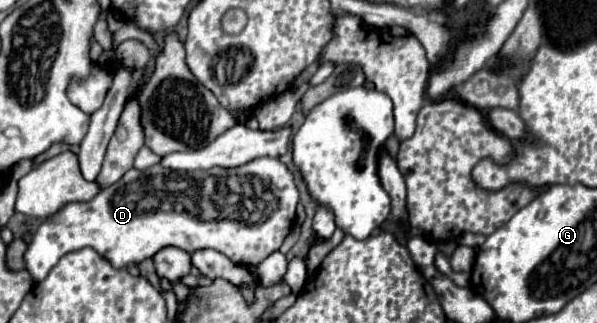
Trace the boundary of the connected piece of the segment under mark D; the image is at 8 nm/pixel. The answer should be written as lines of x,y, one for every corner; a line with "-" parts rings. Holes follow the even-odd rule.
256,158
256,160
252,160
252,162
244,164
244,166
238,166
238,168
234,168
234,170
210,168
210,170
196,170
196,172
172,172
172,170
162,168
162,166
152,166
152,168
148,168
148,170
136,170
136,168
132,168
132,170
128,170
112,188
100,190
98,196
96,196
96,200
92,198
90,202
66,204
64,208
60,208
60,212
56,212
56,216
50,216
50,220
44,220
44,222
38,226
38,230
34,232
32,242
28,244
28,250
26,250
26,254
24,254
24,268
26,268
28,274
32,276
32,282
38,284
38,282
42,282
42,280
46,278
48,270
50,270
52,266
56,266
58,260
60,260
64,254
76,252
76,250
82,250
82,248
88,248
88,246
94,248
100,256
104,256
114,268
124,268
124,266
128,266
128,264
136,264
136,262
142,262
142,260
146,260
146,258
152,258
152,256
154,256
160,248
164,248
164,246
178,246
178,248
182,248
182,250
186,250
186,252
194,252
194,250
202,250
202,248
212,248
212,250
222,252
224,256
228,256
228,258
230,258
232,262
236,262
236,264
256,266
256,264
260,264
268,254
272,254
274,250
278,250
278,248
282,246
286,234
290,232
290,228
292,228
294,222
296,222
296,206
298,206
298,200
300,200
300,196
298,196
298,190
296,190
296,186
294,186
294,176
292,176
292,172
290,172
278,158
-
242,186
252,188
252,192
254,192
254,210
248,210
248,202
240,202
240,200
242,200
240,196
246,196
246,194
244,194
246,188
242,188

